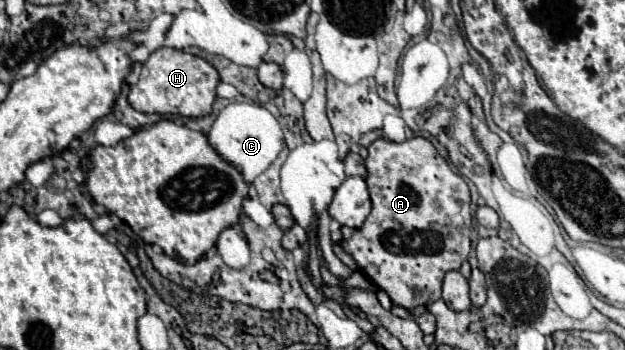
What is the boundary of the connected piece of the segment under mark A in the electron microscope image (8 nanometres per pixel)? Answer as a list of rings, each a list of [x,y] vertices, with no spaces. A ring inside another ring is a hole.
[[[420,135],[406,139],[402,143],[376,139],[368,147],[366,169],[368,169],[366,185],[370,191],[372,211],[362,223],[362,227],[358,227],[350,239],[342,241],[344,251],[356,261],[358,269],[378,289],[388,293],[394,305],[400,305],[406,309],[418,307],[418,305],[430,305],[434,303],[434,299],[440,299],[442,295],[444,303],[450,309],[454,311],[470,309],[472,303],[468,297],[468,281],[458,271],[462,261],[466,261],[470,255],[472,209],[470,209],[470,189],[466,181],[450,169],[448,161],[436,151],[432,141]]]

